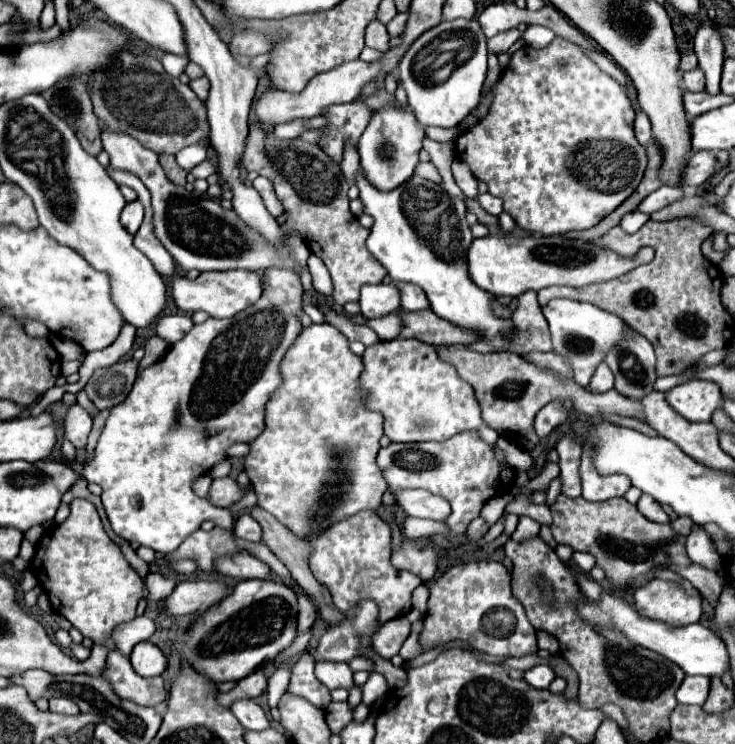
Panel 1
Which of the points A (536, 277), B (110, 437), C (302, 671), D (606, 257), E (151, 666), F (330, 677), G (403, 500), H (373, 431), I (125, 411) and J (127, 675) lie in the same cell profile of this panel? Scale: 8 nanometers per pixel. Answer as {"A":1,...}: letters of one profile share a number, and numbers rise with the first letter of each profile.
{"A":1,"B":2,"C":3,"D":1,"E":4,"F":5,"G":6,"H":7,"I":2,"J":8}

